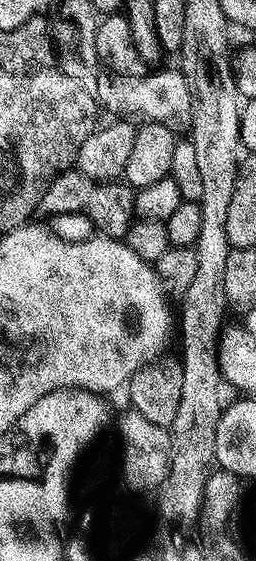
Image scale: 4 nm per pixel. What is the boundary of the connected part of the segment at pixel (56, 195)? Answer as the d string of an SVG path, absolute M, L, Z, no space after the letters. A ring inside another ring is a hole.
M67 170L60 173L49 186L38 203L38 212L47 212L50 216L83 216L108 236L125 237L126 232L135 219L134 215L135 189L125 182L108 180L93 180L77 170Z

